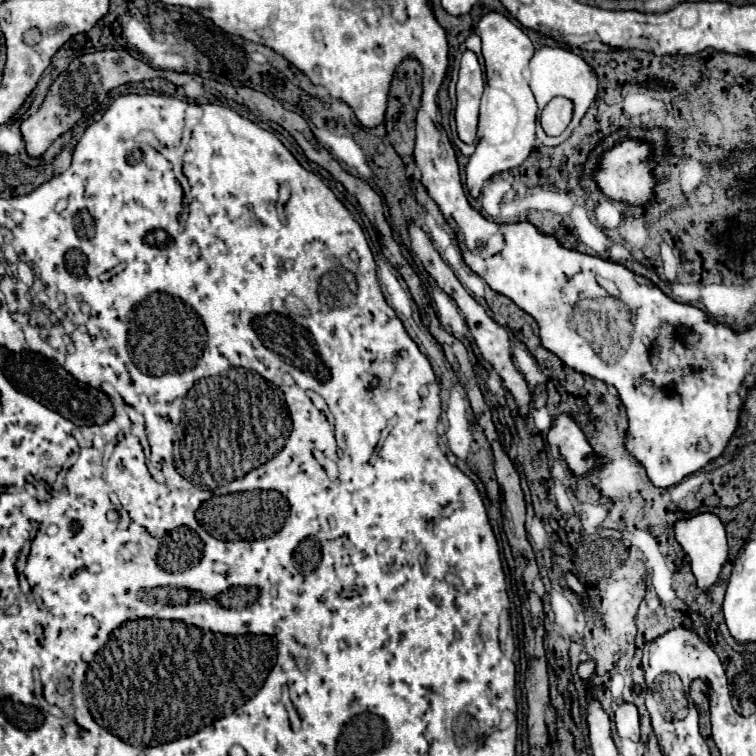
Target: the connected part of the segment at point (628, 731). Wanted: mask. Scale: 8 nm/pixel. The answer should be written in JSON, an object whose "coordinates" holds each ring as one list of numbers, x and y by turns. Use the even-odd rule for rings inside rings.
{"coordinates":[[628,702,618,704,614,718,616,718,616,730,620,738,640,742,640,714,634,704,628,704]]}

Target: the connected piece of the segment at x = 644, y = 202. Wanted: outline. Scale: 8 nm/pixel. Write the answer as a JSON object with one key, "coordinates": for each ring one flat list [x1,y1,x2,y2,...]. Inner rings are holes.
{"coordinates":[[624,138,622,142,614,144,610,150,606,150,594,170,594,182,598,184,600,192,616,202,626,202,626,204,634,204,634,206,650,206,656,200,656,176,654,176,654,168,656,168,656,158,654,158,656,150,654,144,644,140,644,138]]}

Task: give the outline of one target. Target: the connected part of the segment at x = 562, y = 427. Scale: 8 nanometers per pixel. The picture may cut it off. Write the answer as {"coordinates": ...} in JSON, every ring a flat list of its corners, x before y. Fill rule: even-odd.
{"coordinates":[[558,414,548,432,548,444,558,446,564,462,576,478,594,470,598,456,594,454,582,428,568,414]]}

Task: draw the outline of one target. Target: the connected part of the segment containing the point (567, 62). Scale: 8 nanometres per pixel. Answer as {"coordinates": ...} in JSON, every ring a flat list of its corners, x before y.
{"coordinates":[[544,46,544,48,536,50,536,54,530,60,530,88,532,88,540,108,544,108,548,104,548,100,552,100,554,96,566,96,574,102,574,118,564,132,564,134,570,134,578,126,582,116,586,114,592,100,596,98,598,82,592,74,592,68,586,64,586,60,582,56,576,56,574,52,570,52,566,48,560,48,560,46,558,48]]}

